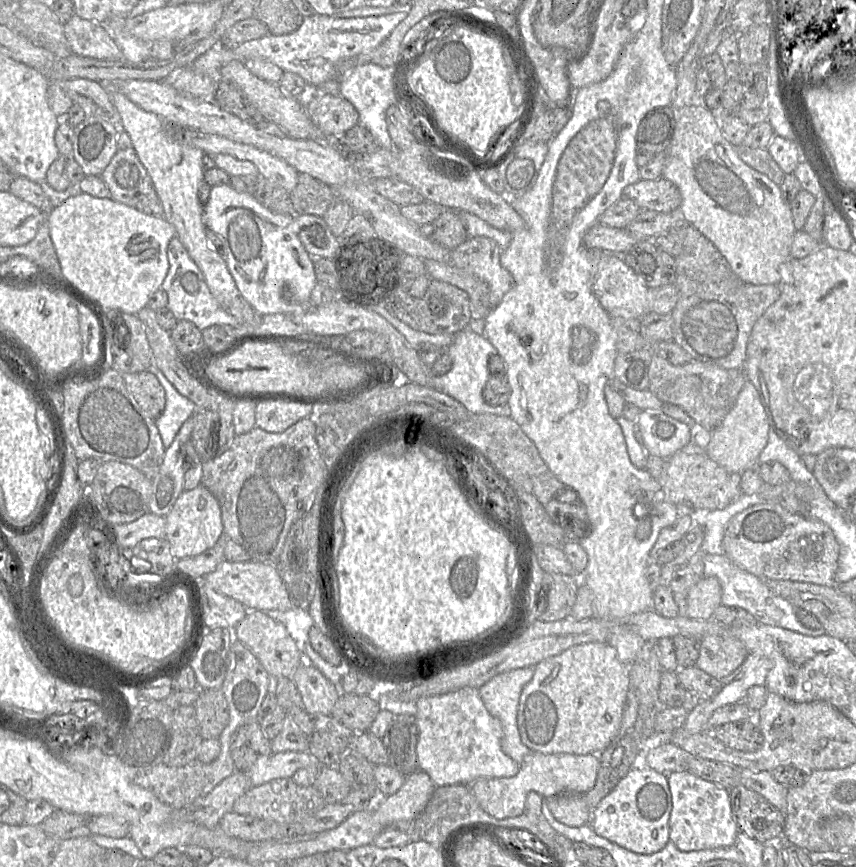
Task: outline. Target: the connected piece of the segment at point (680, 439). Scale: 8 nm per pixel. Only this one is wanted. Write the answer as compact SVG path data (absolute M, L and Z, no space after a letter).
M662 409L642 410L634 421L634 435L642 443L648 455L668 459L676 452L681 451L692 440L697 427L693 424L682 423L668 415Z

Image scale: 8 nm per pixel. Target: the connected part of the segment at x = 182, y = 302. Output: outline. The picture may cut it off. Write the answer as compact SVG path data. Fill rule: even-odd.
M177 236L172 238L168 244L167 257L169 261L169 270L161 288L168 295L167 308L178 321L188 320L194 323L201 331L216 324L225 324L234 328L240 328L240 322L225 311L217 299L212 295L203 273L189 256L187 250Z

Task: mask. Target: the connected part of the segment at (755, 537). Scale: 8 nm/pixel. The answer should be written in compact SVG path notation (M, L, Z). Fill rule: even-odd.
M776 502L753 505L735 515L726 526L723 547L735 565L760 579L835 585L840 546L833 531L820 520L790 513Z

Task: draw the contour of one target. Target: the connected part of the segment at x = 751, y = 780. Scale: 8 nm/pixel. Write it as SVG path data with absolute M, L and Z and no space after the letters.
M743 768L740 779L742 785L762 795L785 815L788 787L778 783L771 772Z

